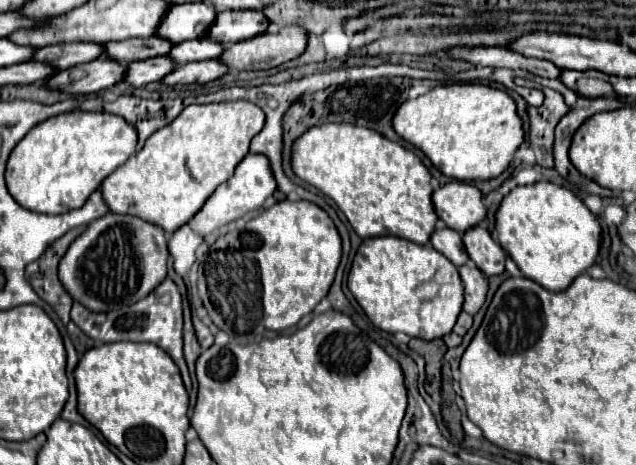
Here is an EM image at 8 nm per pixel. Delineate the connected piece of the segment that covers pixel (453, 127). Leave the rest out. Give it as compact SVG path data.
M480 83L440 85L416 99L408 99L396 109L392 117L392 127L404 141L418 147L432 161L432 165L438 167L446 177L460 181L498 177L510 165L512 153L524 141L522 119L516 113L514 99L500 89L492 89Z

